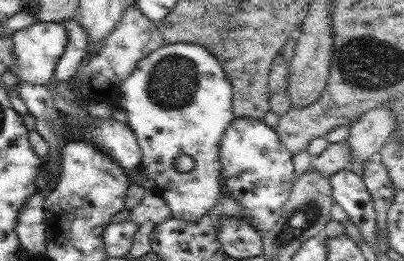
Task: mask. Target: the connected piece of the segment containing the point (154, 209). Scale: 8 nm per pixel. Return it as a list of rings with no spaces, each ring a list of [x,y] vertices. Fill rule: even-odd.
[[[148,190],[141,202],[131,211],[116,213],[114,218],[132,219],[137,225],[143,225],[145,221],[152,221],[155,225],[160,225],[172,216],[172,211],[168,203],[160,196]]]

